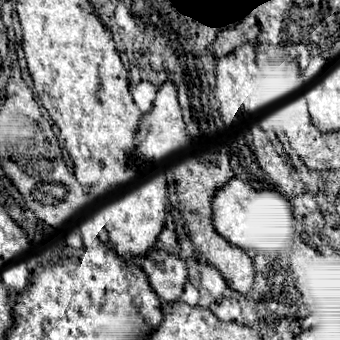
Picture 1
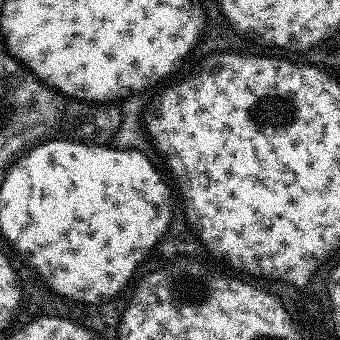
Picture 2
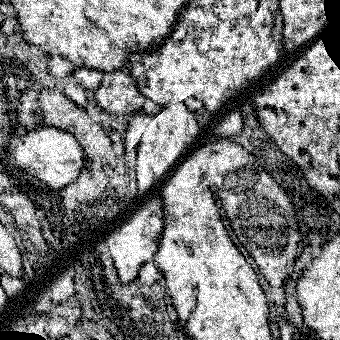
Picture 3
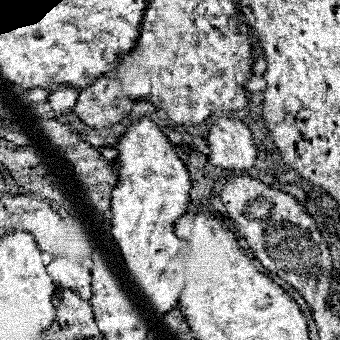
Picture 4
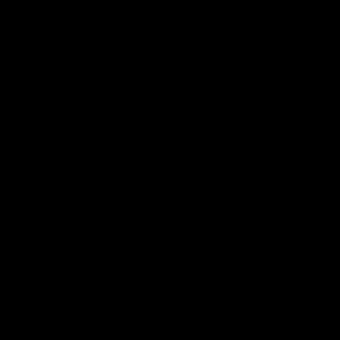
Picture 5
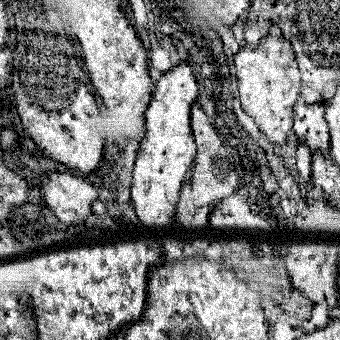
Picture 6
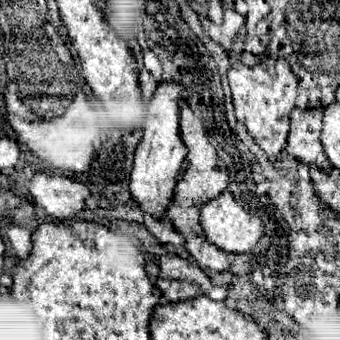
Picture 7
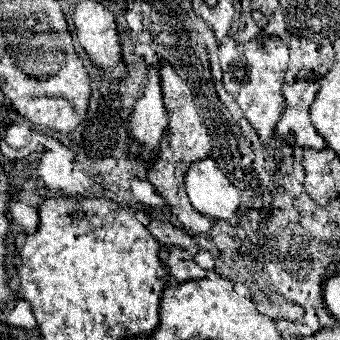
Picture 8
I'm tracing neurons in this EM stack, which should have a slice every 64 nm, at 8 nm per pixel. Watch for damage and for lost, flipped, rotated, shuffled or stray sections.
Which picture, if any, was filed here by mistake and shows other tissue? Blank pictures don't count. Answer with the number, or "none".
2

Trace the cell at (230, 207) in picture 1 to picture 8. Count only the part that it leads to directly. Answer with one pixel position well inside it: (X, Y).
(209, 190)

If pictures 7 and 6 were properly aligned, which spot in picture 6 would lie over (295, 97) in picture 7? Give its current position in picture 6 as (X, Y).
(299, 91)

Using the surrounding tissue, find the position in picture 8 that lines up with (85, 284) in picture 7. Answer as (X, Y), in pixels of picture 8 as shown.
(98, 268)

